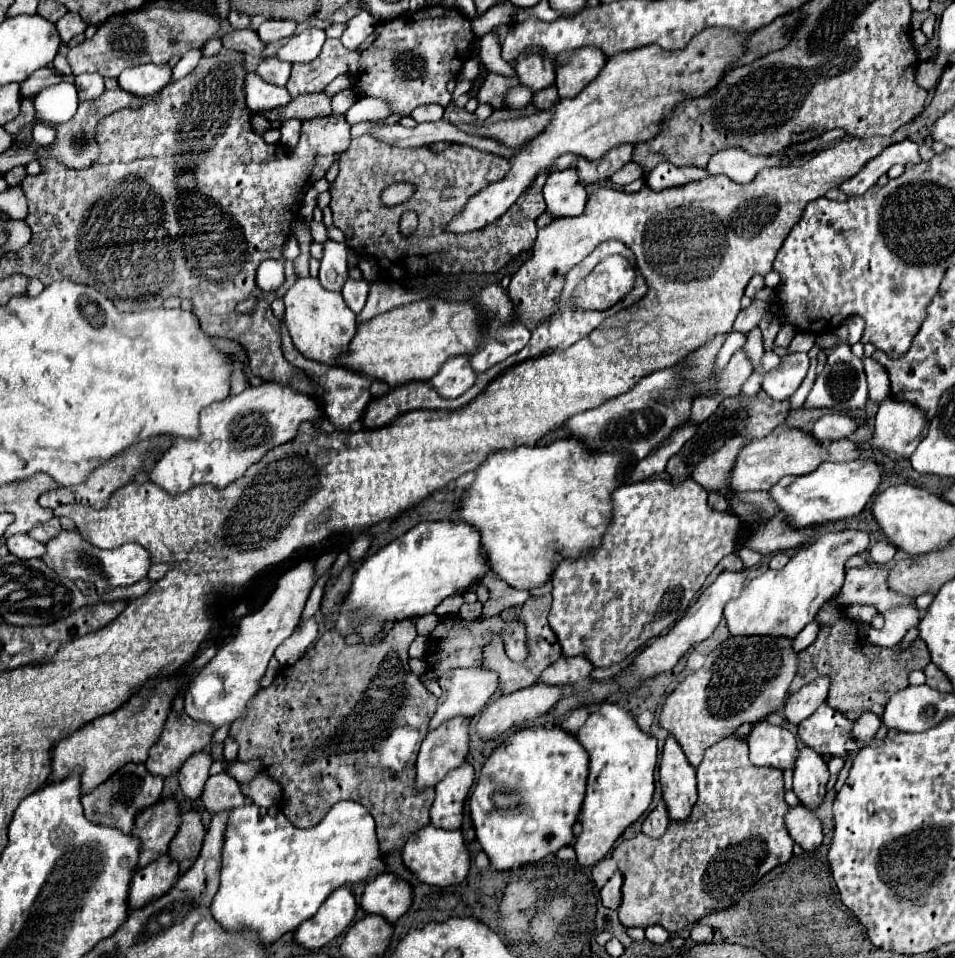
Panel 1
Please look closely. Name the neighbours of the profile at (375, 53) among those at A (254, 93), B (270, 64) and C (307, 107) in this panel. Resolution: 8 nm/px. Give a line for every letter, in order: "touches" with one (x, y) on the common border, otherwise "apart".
A: touches (288, 91)
B: touches (290, 74)
C: touches (307, 93)

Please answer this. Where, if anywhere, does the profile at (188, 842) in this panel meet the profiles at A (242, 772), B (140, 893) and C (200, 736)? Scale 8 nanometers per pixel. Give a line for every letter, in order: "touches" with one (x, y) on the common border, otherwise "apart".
A: apart
B: touches (174, 861)
C: apart

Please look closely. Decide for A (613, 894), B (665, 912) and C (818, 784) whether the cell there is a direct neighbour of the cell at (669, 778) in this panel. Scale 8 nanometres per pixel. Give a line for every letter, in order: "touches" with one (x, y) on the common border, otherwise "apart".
A: apart
B: touches (695, 800)
C: apart

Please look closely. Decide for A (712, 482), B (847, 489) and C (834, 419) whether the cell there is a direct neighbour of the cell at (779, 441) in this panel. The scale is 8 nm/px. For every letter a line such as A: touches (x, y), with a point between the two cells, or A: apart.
A: touches (733, 465)
B: touches (813, 470)
C: touches (825, 442)

